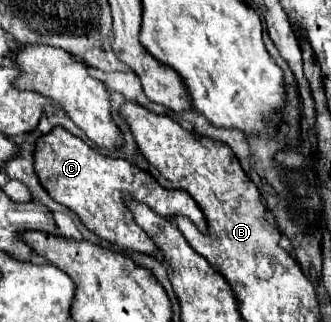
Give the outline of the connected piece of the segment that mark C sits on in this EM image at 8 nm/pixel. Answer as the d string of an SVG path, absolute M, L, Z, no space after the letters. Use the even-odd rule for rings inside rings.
M54 126L48 134L42 134L36 140L34 150L34 172L38 174L38 180L46 188L46 192L62 206L70 208L78 214L80 222L92 230L102 240L130 250L130 252L142 252L156 256L154 242L134 224L132 214L122 202L122 192L128 192L134 200L148 204L156 214L164 218L174 218L176 214L188 216L198 230L206 230L206 220L198 204L192 200L192 196L186 190L166 190L162 188L148 172L140 170L138 166L120 160L104 156L102 152L92 150L84 140L74 138L70 132L66 132L62 126Z

